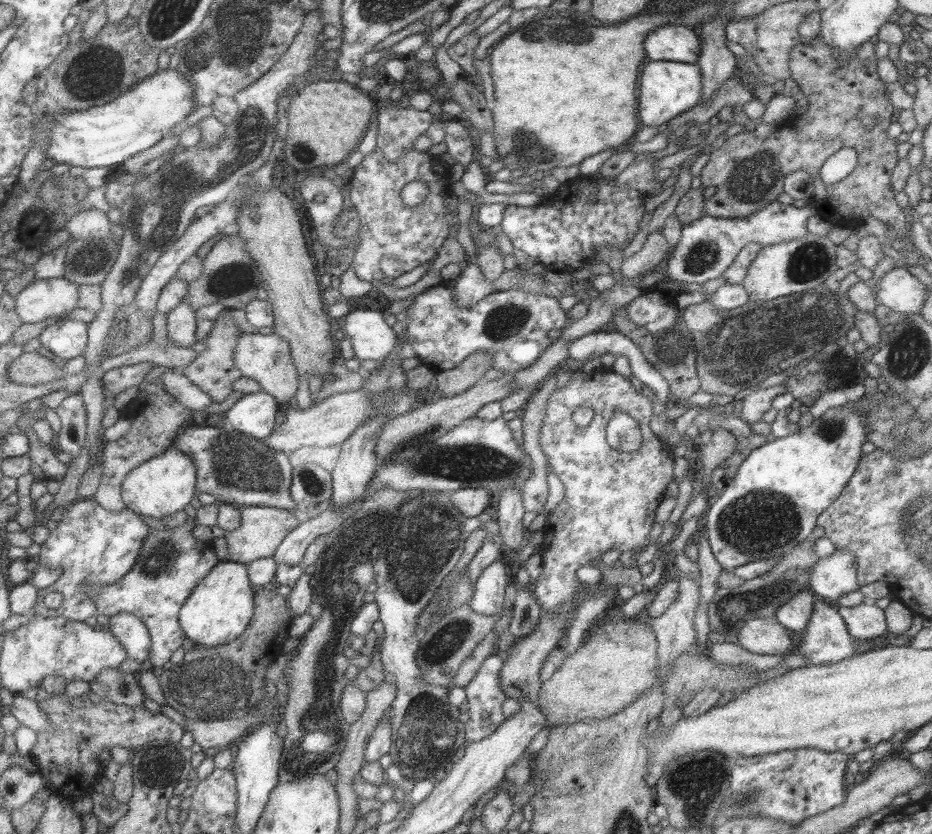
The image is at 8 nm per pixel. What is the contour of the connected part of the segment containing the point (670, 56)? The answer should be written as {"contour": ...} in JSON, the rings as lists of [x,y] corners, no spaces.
{"contour":[[[670,23],[657,26],[643,38],[646,60],[695,64],[699,57],[699,38],[691,27]]]}

